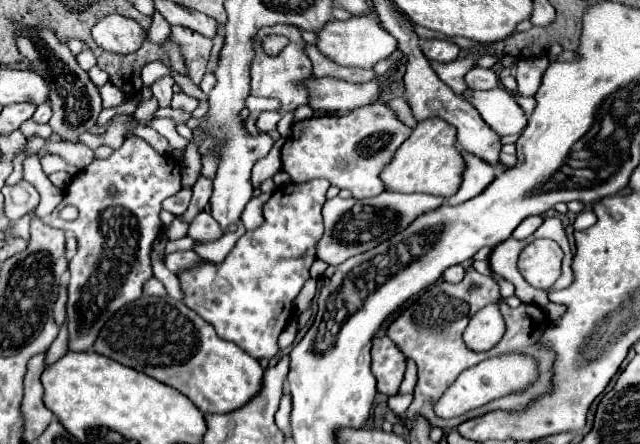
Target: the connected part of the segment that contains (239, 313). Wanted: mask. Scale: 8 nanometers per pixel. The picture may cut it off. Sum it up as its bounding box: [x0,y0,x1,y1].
[179,178,331,358]

